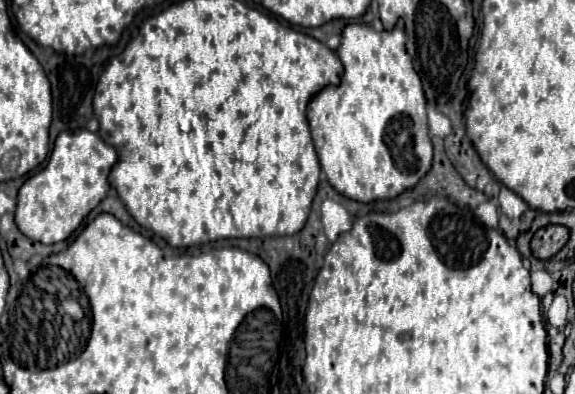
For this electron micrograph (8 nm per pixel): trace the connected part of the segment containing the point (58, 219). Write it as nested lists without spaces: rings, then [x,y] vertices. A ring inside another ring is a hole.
[[[62,132],[54,142],[48,166],[28,178],[18,192],[16,224],[20,232],[30,240],[42,244],[64,242],[76,232],[82,220],[106,198],[110,190],[110,168],[114,168],[116,162],[116,150],[104,144],[104,140],[94,132]]]

